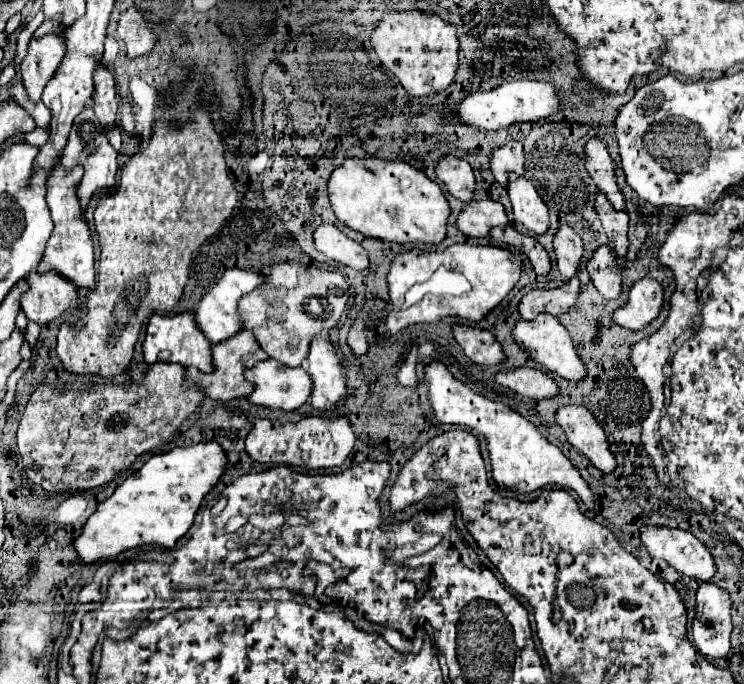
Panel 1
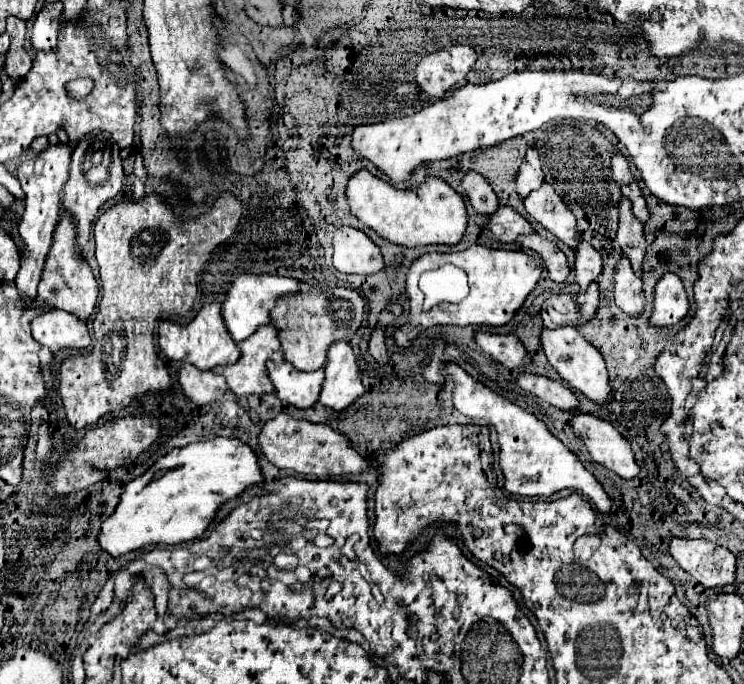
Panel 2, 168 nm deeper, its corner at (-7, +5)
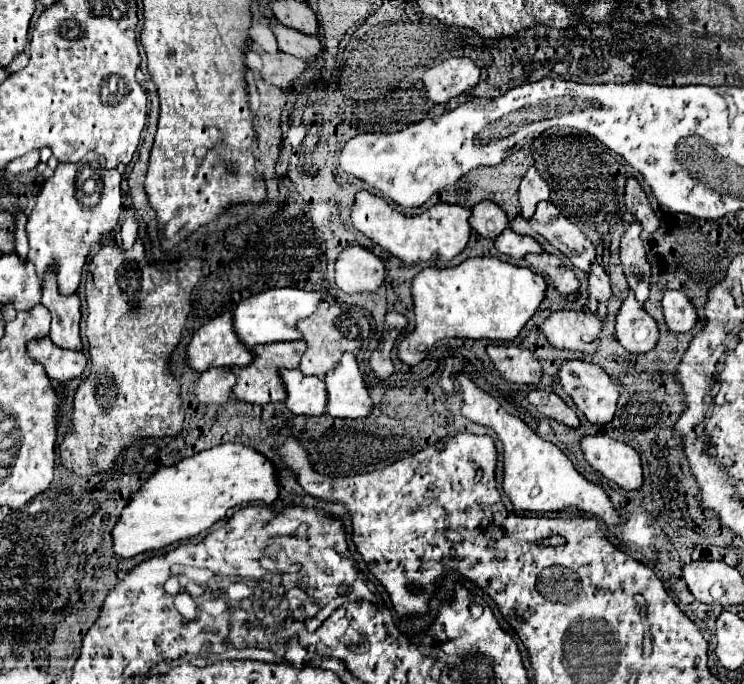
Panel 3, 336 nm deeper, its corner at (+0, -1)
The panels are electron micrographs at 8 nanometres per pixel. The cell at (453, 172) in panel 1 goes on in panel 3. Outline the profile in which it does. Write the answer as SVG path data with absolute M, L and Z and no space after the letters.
M483 201L471 209L471 227L485 239L497 239L507 227L509 219L493 201Z

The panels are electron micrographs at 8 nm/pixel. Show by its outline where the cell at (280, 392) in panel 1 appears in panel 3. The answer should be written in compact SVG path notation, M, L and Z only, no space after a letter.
M299 369L281 371L287 389L287 409L295 415L325 413L325 383L319 377L307 377Z

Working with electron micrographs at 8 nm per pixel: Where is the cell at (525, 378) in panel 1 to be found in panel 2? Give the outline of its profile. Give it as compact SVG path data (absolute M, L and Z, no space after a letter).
M522 373L522 375L518 375L516 383L518 383L520 389L524 389L524 391L536 395L536 397L540 397L542 401L546 401L546 403L550 403L554 407L568 409L568 411L574 411L578 407L578 399L572 393L572 389L568 389L560 381L554 381L554 379L542 377L542 375Z

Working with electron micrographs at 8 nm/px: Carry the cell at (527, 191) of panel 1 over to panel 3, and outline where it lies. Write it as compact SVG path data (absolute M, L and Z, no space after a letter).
M541 201L541 205L537 205L537 211L529 219L529 225L535 233L543 235L555 249L559 249L573 263L573 267L587 273L595 263L597 253L593 243L549 201Z

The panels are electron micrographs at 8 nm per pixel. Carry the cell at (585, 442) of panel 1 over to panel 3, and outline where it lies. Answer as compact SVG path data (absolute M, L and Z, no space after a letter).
M593 435L581 441L581 449L591 467L609 481L631 491L643 487L643 467L637 451L607 435Z

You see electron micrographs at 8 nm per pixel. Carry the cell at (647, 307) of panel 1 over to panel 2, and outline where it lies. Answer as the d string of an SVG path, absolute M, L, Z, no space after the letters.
M674 273L662 275L662 279L656 283L656 297L650 325L654 327L674 325L686 313L688 313L688 297L680 277Z

